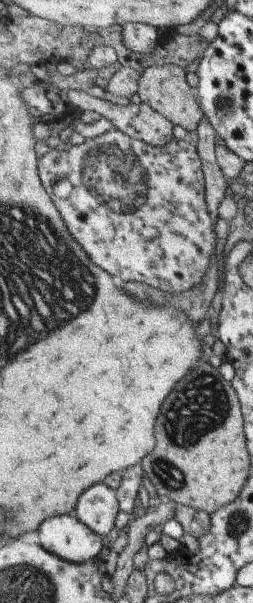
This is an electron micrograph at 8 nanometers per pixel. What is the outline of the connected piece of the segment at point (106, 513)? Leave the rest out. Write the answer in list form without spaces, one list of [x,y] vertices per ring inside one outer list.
[[[100,482],[81,495],[75,514],[96,533],[106,537],[116,527],[118,511],[121,505],[117,490]]]

